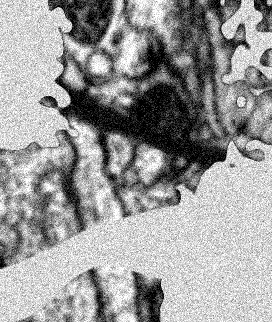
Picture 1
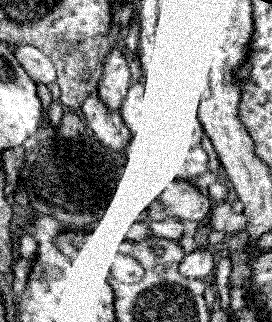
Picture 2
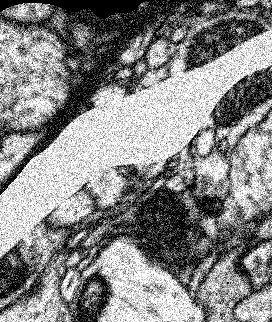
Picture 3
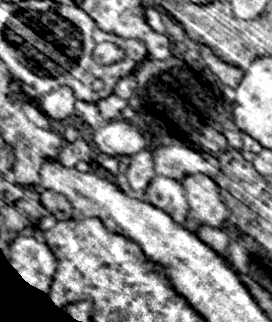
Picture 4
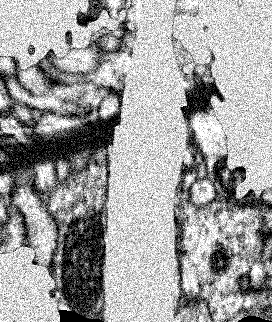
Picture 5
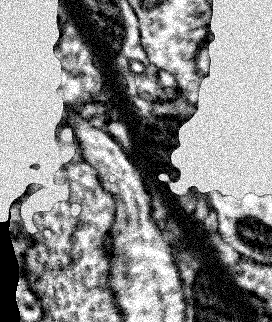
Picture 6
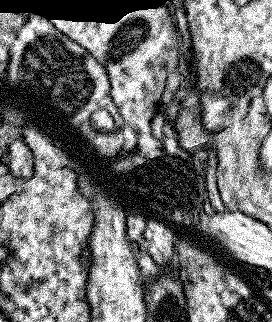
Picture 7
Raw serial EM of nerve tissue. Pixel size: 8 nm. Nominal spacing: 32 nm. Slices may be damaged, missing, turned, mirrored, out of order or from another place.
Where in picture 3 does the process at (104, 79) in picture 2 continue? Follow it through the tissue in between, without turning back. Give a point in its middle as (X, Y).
(76, 207)

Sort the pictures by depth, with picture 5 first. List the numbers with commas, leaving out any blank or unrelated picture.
5, 3, 1, 6, 7, 4, 2

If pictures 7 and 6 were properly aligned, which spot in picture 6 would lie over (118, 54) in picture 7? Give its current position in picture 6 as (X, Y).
(147, 4)

